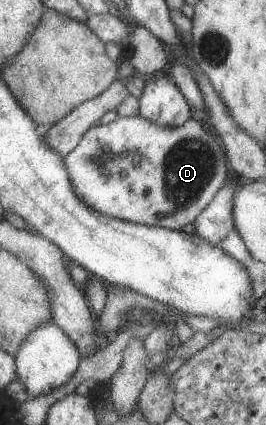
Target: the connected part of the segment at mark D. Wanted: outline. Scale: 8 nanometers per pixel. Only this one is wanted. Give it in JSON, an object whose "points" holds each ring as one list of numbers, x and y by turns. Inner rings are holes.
{"points":[[140,114,136,117,117,117,112,123,90,127,80,143,63,158,76,195,88,207,102,215,128,223,141,223,169,230,182,230,196,221,196,217,222,189,228,179,229,169,227,153,221,139,208,133,201,122,190,118,182,127,160,127]]}

